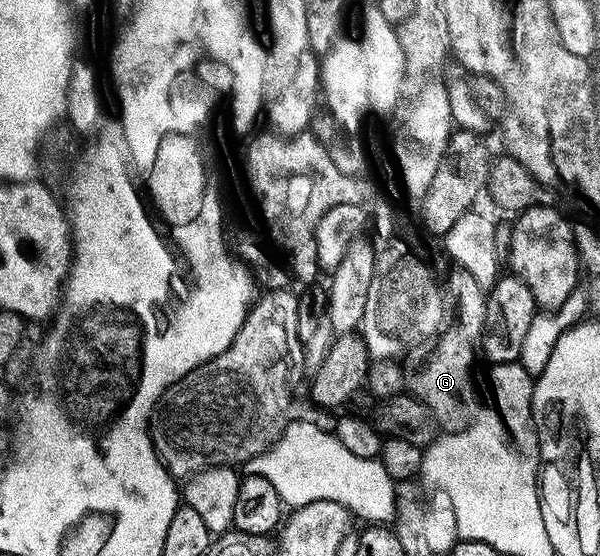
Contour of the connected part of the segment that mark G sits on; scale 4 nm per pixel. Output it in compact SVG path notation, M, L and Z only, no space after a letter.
M454 270L450 276L450 294L448 290L449 299L454 299L454 313L452 311L449 313L448 319L434 344L438 345L435 346L434 353L427 358L426 365L416 369L415 372L411 371L408 376L409 395L413 396L415 400L424 402L424 406L428 406L428 410L432 410L436 414L438 425L441 431L446 434L468 431L478 421L478 414L484 407L484 401L478 397L478 384L474 381L474 367L478 364L478 356L480 360L482 335L486 333L487 295L488 292L476 282L470 273Z

